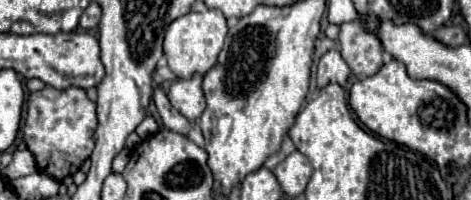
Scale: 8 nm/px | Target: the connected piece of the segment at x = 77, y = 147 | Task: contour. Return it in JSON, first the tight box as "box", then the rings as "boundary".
{"box":[22,87,96,179],"boundary":[[[44,87],[28,97],[28,117],[22,133],[38,169],[56,179],[64,179],[68,171],[69,175],[73,175],[90,157],[94,149],[92,135],[96,125],[96,105],[86,97],[84,89],[70,87],[66,91],[56,91],[52,87]]]}

